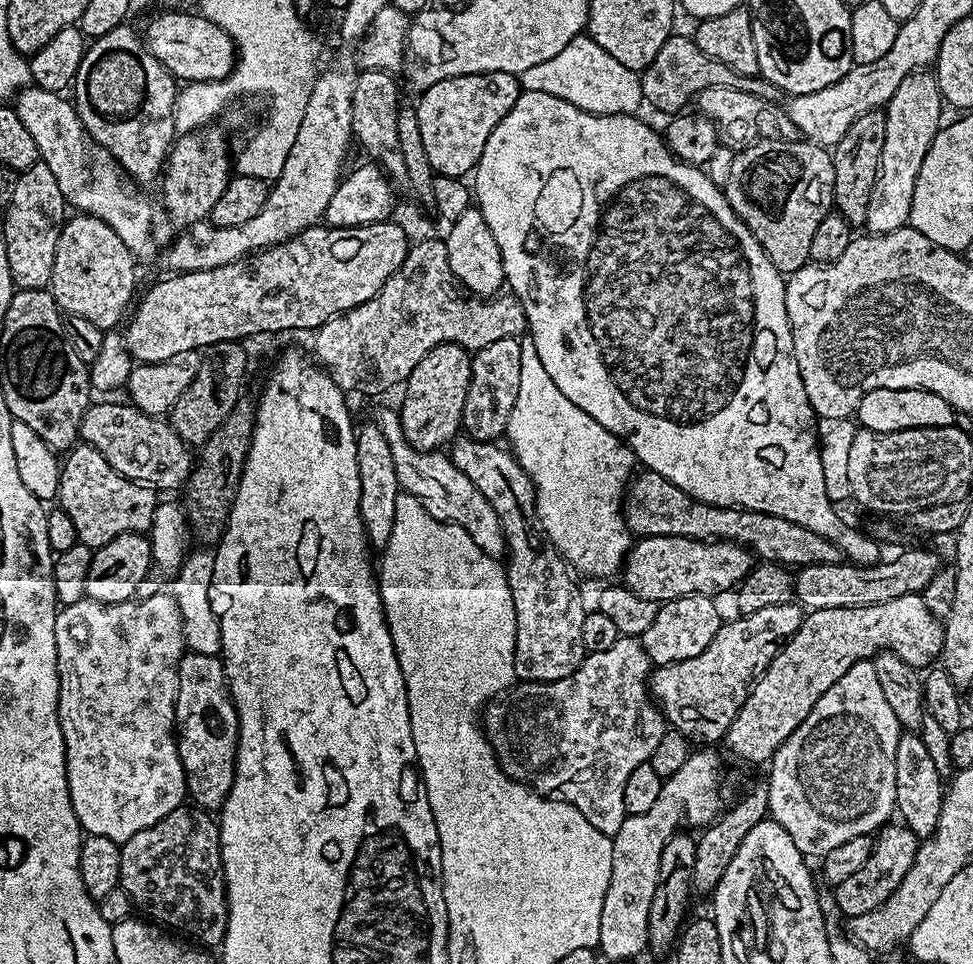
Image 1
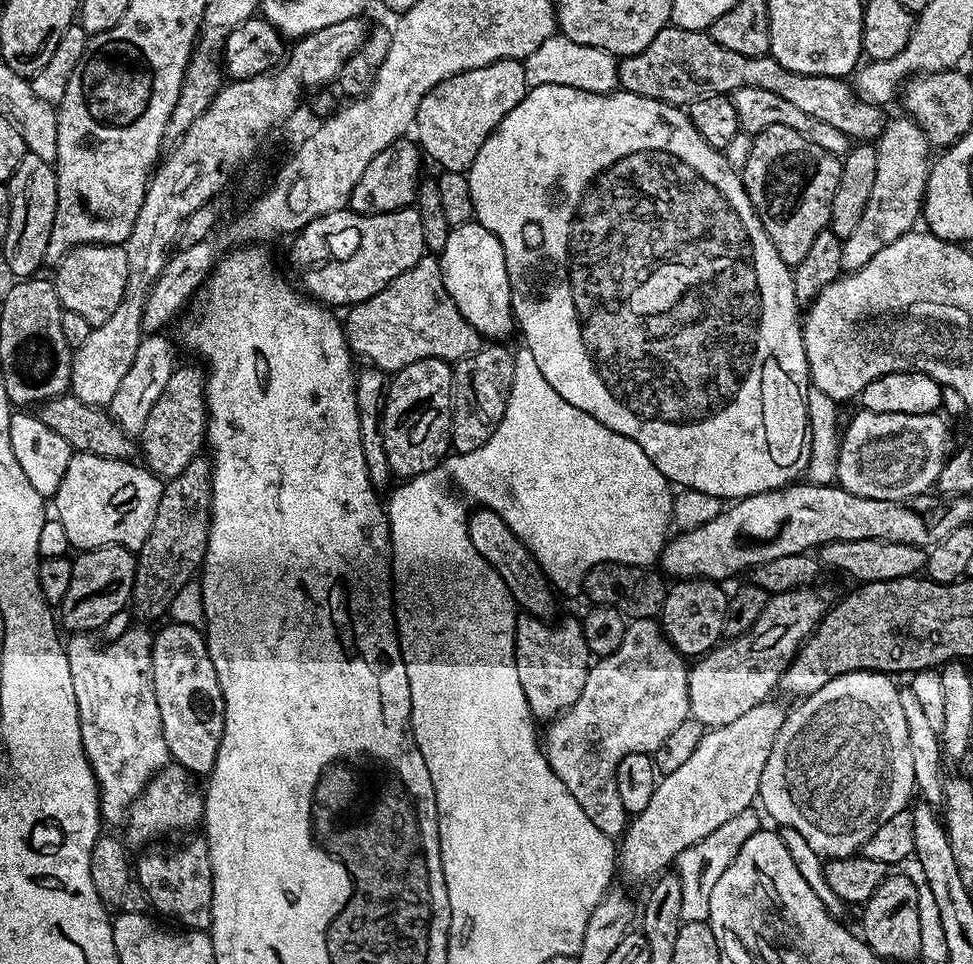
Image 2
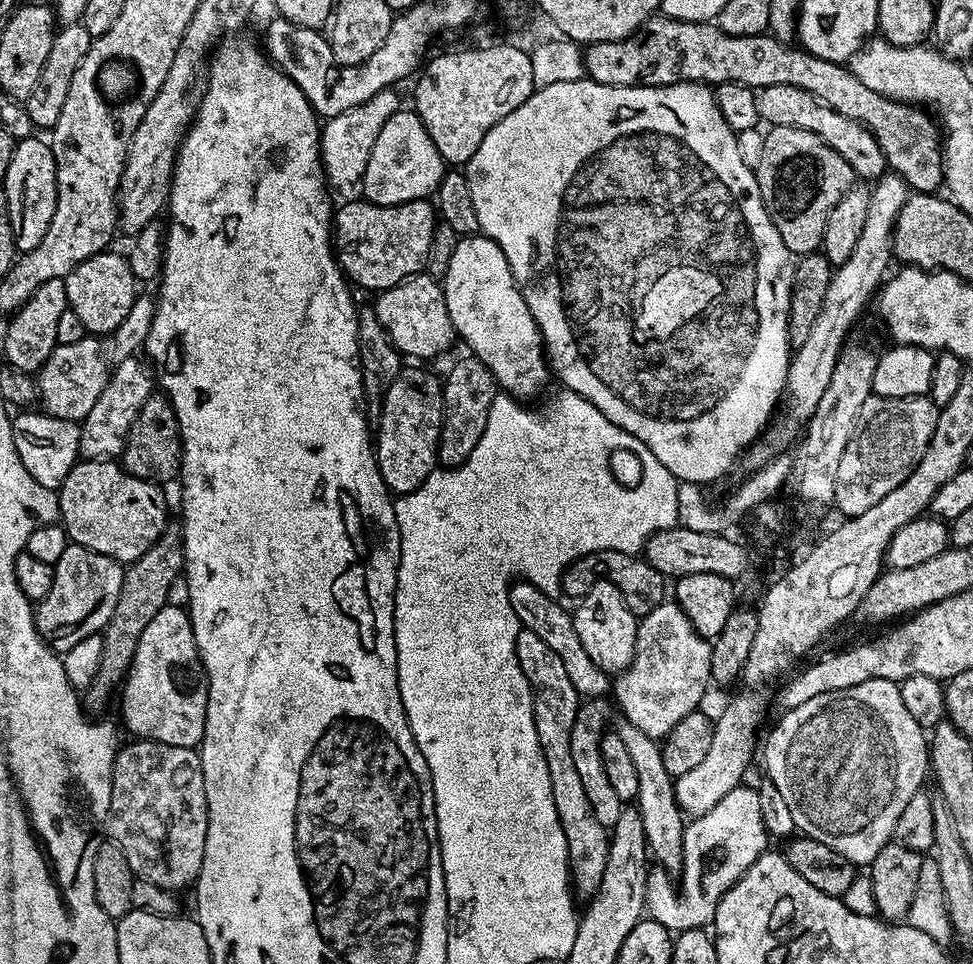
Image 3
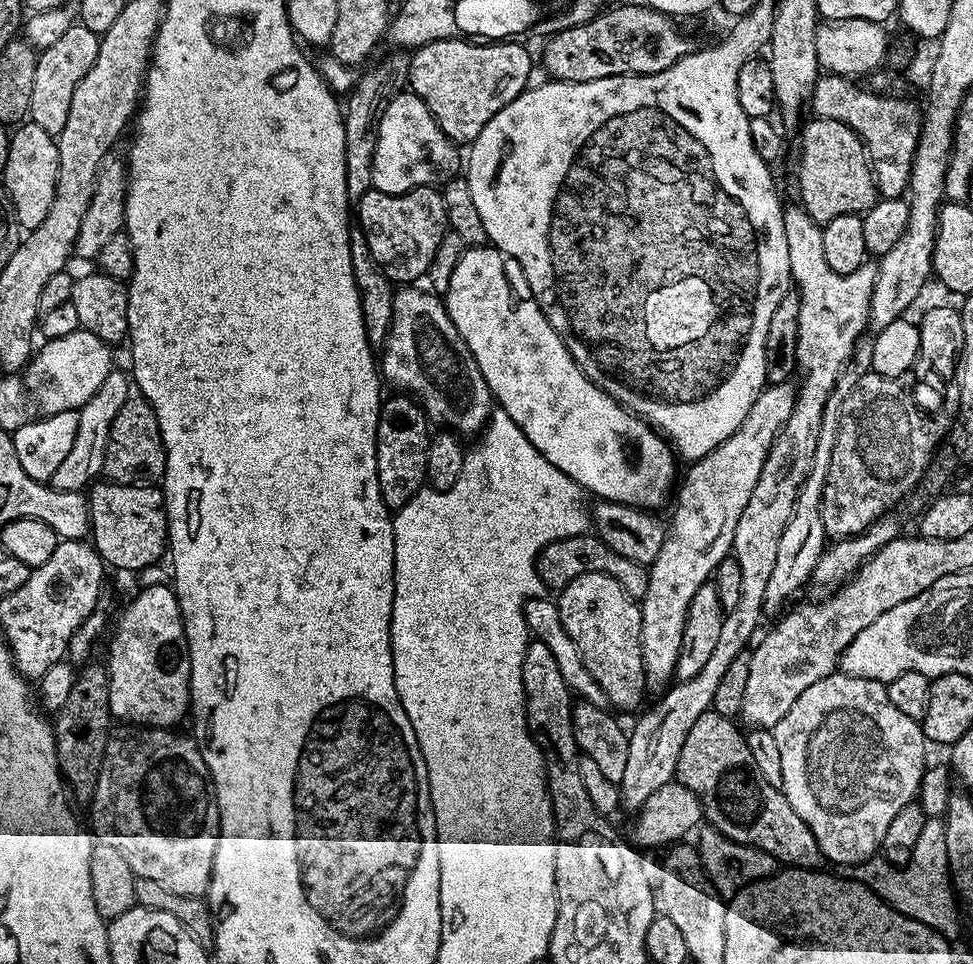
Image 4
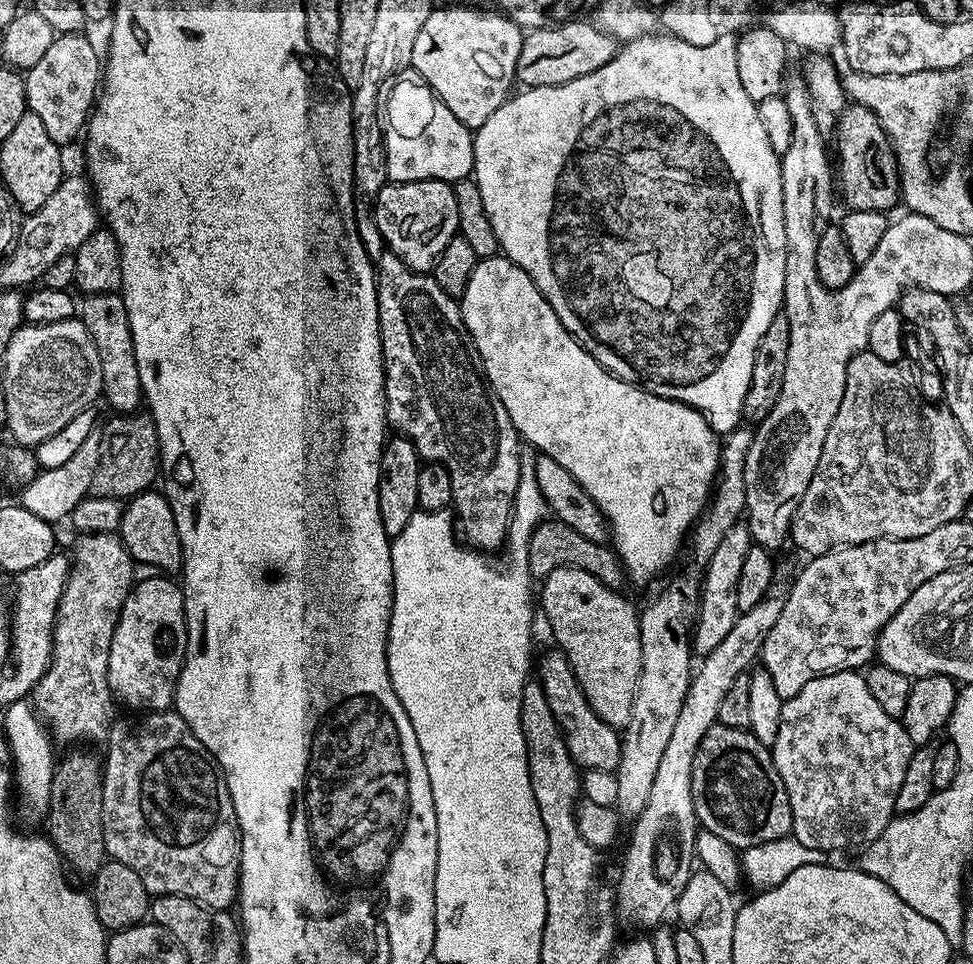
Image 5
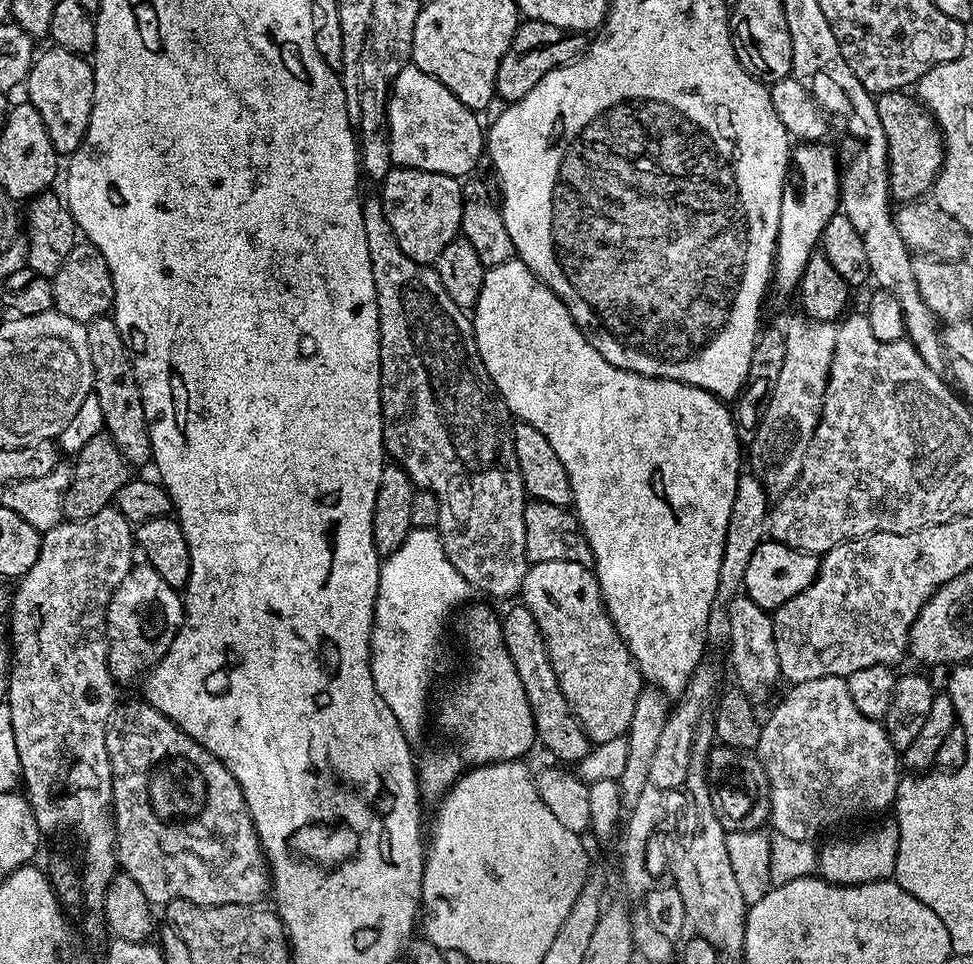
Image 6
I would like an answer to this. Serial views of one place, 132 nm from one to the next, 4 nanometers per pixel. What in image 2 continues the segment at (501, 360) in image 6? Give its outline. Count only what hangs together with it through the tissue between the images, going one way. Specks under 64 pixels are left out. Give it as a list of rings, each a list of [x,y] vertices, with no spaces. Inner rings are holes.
[[[458,224],[446,238],[446,250],[438,253],[440,277],[444,280],[446,294],[458,306],[462,318],[478,330],[481,337],[500,342],[514,332],[512,314],[512,287],[506,270],[502,242],[481,224]]]

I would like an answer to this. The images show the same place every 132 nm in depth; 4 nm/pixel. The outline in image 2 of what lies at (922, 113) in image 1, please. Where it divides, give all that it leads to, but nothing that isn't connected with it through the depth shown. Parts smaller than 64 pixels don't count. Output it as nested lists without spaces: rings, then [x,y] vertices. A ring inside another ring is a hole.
[[[900,114],[897,120],[889,119],[884,132],[875,141],[878,154],[878,171],[874,177],[874,190],[870,193],[870,202],[866,202],[866,210],[862,210],[862,218],[850,238],[842,241],[842,266],[845,273],[856,272],[878,250],[886,250],[890,242],[898,242],[907,232],[917,227],[922,216],[924,191],[928,185],[930,171],[930,145],[924,131],[915,120]]]

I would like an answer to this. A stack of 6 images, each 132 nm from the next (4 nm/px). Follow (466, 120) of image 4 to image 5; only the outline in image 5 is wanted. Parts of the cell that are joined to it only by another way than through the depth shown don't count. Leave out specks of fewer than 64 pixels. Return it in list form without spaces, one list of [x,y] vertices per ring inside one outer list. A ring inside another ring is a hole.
[[[464,4],[433,7],[430,18],[418,30],[410,65],[432,87],[434,94],[446,102],[454,118],[473,130],[481,128],[486,118],[509,99],[525,38],[525,33],[509,16],[499,10],[491,11],[467,8]]]

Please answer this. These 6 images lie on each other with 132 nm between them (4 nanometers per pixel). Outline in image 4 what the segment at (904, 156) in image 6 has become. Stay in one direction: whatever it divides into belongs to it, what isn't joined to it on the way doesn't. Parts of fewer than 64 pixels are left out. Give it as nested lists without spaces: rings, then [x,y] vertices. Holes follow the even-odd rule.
[[[816,116],[812,121],[801,127],[800,132],[800,157],[796,160],[796,188],[800,191],[799,207],[821,226],[828,224],[830,218],[842,214],[863,214],[869,212],[876,205],[878,193],[876,183],[872,177],[872,166],[868,163],[864,151],[864,142],[860,135],[848,124],[838,122],[834,118]]]

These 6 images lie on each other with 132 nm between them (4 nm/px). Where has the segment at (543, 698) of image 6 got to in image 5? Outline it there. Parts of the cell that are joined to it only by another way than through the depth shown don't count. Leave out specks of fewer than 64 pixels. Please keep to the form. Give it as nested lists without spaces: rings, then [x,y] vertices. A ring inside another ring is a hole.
[[[559,650],[548,652],[544,657],[539,657],[538,679],[542,690],[546,694],[546,702],[550,702],[550,711],[564,732],[566,750],[570,750],[570,758],[576,763],[577,768],[590,772],[615,773],[620,761],[621,733],[611,728],[586,702],[586,694],[582,694],[582,686],[578,686],[578,678],[574,678],[574,670],[566,658],[566,654]]]

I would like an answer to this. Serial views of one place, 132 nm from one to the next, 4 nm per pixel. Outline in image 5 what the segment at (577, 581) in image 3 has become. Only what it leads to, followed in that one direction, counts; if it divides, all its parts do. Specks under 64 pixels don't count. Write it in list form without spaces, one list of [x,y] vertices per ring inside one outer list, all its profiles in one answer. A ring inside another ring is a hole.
[[[546,518],[532,534],[528,543],[528,574],[532,578],[543,578],[549,576],[559,568],[577,568],[586,570],[586,574],[594,574],[602,586],[623,589],[626,584],[626,573],[624,563],[617,557],[615,551],[608,544],[590,542],[590,538],[582,538],[582,534],[570,530],[560,520]]]

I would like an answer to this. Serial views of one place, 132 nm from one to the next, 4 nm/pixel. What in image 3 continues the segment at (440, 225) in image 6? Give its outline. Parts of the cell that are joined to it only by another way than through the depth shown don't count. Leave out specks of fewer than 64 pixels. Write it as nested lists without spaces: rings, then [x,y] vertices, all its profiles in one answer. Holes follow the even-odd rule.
[[[363,198],[352,200],[335,209],[334,212],[334,251],[336,263],[340,265],[345,277],[353,285],[361,284],[364,288],[383,290],[401,284],[409,276],[425,271],[430,254],[430,242],[438,223],[438,213],[431,199],[411,200],[405,204],[382,206],[370,204]]]

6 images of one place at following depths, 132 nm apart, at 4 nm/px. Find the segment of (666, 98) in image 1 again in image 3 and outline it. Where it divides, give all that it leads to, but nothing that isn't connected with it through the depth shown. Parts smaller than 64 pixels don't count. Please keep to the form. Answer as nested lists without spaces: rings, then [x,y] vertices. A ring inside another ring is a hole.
[[[657,14],[639,32],[624,40],[587,45],[583,59],[587,79],[623,88],[642,84],[663,88],[665,84],[695,80],[709,86],[734,82],[753,90],[766,86],[798,86],[810,90],[826,106],[838,110],[838,114],[846,114],[846,118],[866,125],[888,157],[888,168],[901,176],[913,193],[932,194],[943,185],[942,132],[923,107],[886,98],[878,90],[870,90],[870,86],[858,82],[851,67],[818,58],[799,46],[785,46],[771,34],[738,38],[726,34],[714,22],[676,20],[671,14]]]

